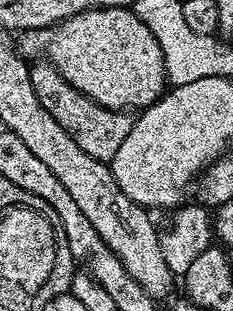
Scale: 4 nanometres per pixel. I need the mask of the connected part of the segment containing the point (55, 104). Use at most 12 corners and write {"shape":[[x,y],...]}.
{"shape":[[47,60],[30,66],[42,108],[70,140],[111,163],[131,113],[68,83]]}

